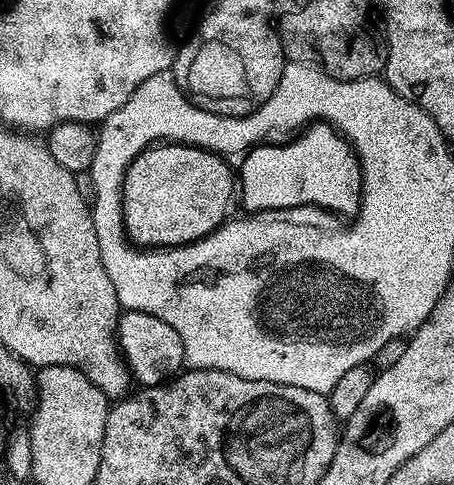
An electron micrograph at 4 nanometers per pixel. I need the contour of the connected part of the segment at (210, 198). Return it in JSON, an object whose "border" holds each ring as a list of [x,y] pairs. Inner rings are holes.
{"border":[[[176,143],[153,145],[141,152],[129,164],[124,177],[122,205],[129,240],[141,249],[173,248],[197,241],[213,232],[226,220],[231,199],[235,197],[235,175],[224,161],[220,154]]]}

